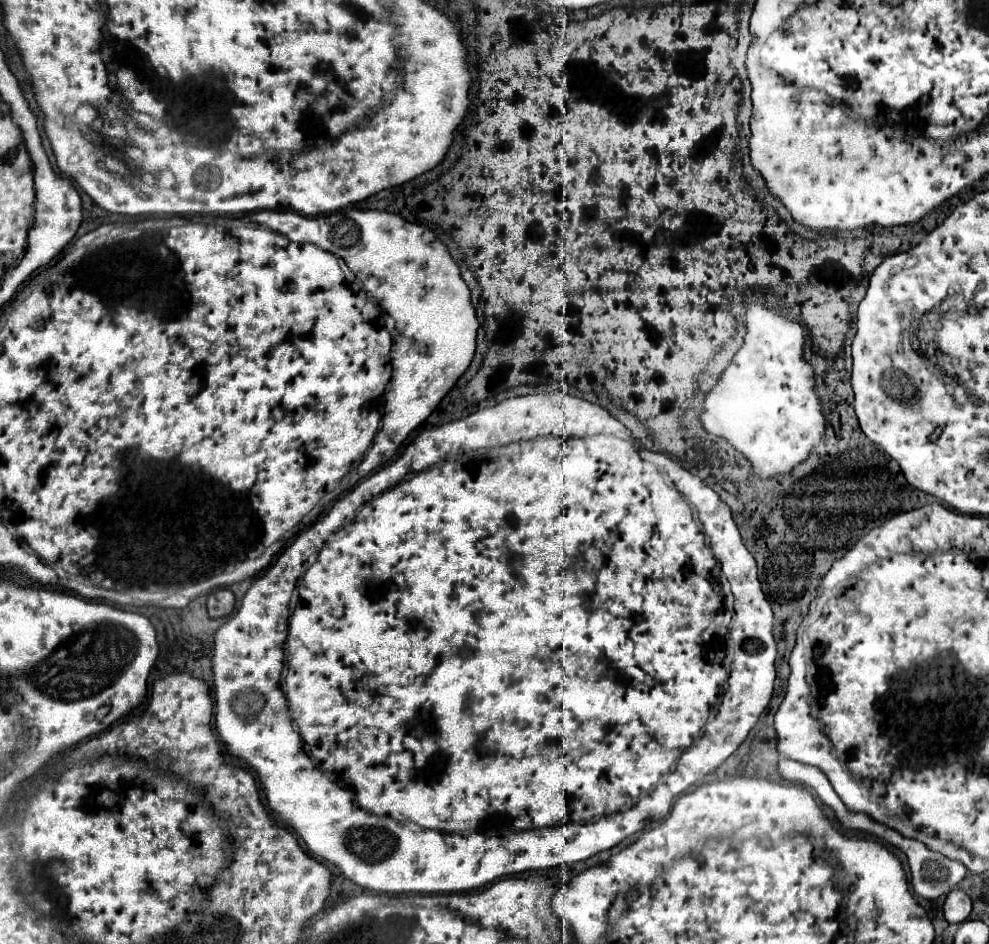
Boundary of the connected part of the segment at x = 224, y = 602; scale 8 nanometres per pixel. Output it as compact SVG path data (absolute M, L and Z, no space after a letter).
M219 588L215 592L209 594L209 600L207 600L207 610L209 610L209 616L211 618L223 618L223 616L229 616L235 608L235 596L229 588Z

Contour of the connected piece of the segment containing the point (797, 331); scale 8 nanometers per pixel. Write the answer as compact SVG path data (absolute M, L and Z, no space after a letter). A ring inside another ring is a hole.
M745 304L745 328L747 328L747 334L743 338L743 346L737 350L737 354L733 356L731 364L721 372L717 384L707 392L705 396L705 402L703 402L703 412L701 412L701 422L703 422L703 428L709 432L709 434L715 434L723 440L727 440L739 454L743 454L747 458L747 462L751 464L753 472L757 472L761 478L771 478L775 474L789 474L795 466L799 466L801 462L805 462L811 454L811 450L825 438L825 414L823 414L823 408L821 408L821 398L817 392L817 384L815 384L815 370L809 362L805 362L803 358L803 344L805 344L805 332L801 328L801 324L797 322L789 322L785 318L781 318L775 310L769 310L767 306L763 304Z

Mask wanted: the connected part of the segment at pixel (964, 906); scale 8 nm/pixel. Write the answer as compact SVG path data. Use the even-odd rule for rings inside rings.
M959 888L951 890L947 894L945 904L943 904L943 914L945 914L945 920L949 924L965 922L969 918L969 914L971 914L971 898Z

